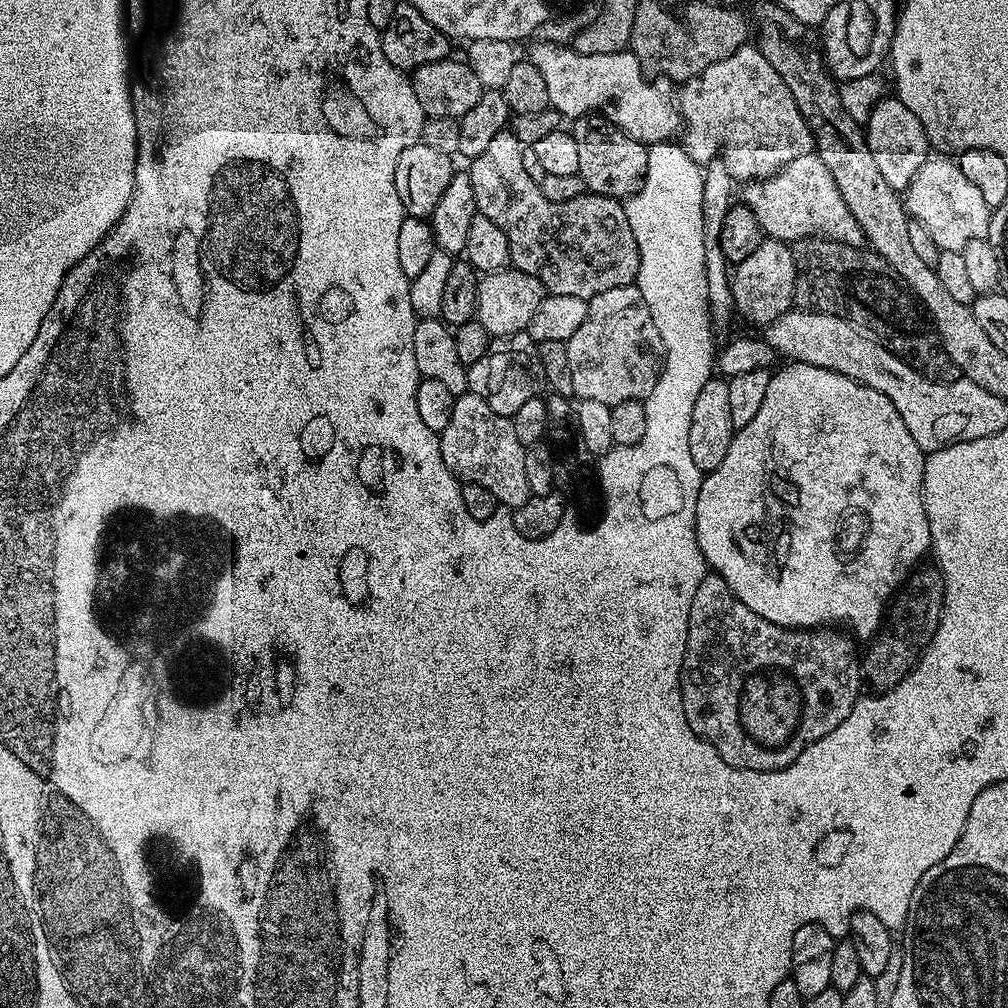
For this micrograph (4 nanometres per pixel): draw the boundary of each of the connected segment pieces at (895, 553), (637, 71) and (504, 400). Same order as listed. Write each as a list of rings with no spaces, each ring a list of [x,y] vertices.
[[[788,362],[783,366],[785,368],[777,367],[772,372],[770,386],[766,386],[762,410],[754,414],[754,422],[750,422],[733,435],[726,458],[722,458],[722,466],[707,473],[700,481],[696,507],[698,546],[704,555],[705,565],[714,570],[715,575],[721,576],[726,586],[730,586],[732,593],[746,606],[750,606],[754,614],[778,618],[784,627],[797,630],[840,626],[843,625],[840,624],[843,620],[848,620],[847,627],[851,635],[857,641],[868,642],[881,631],[890,601],[901,591],[913,569],[921,563],[919,560],[924,555],[929,555],[932,546],[930,522],[926,518],[924,505],[926,453],[918,446],[918,442],[914,442],[914,438],[910,438],[910,430],[906,430],[906,422],[902,422],[902,414],[894,410],[894,402],[890,402],[886,394],[865,384],[859,384],[858,381],[846,378],[834,370],[826,370],[822,366],[795,362]]]
[[[533,43],[530,59],[546,82],[551,107],[564,118],[599,114],[644,145],[662,144],[681,131],[680,105],[674,84],[649,78],[630,50],[614,54],[578,54],[571,46]]]
[[[527,331],[493,339],[487,354],[468,368],[469,389],[480,395],[494,414],[510,418],[522,405],[530,402],[530,398],[541,395],[540,387],[543,389],[546,381],[536,345],[537,341]]]

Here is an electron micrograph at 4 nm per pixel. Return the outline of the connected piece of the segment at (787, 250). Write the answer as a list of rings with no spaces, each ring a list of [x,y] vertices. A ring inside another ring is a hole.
[[[769,238],[764,239],[764,241],[758,246],[758,250],[754,250],[754,254],[750,254],[750,258],[746,258],[741,264],[735,265],[734,271],[731,273],[730,277],[735,311],[739,314],[741,312],[741,314],[752,324],[760,324],[759,326],[772,324],[779,316],[784,316],[793,307],[796,294],[796,258],[793,249],[789,247],[787,243]]]

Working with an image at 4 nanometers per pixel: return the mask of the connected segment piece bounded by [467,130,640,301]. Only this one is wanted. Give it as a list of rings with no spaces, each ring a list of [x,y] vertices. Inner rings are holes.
[[[505,130],[490,141],[486,150],[482,150],[482,154],[478,154],[478,158],[471,161],[467,169],[470,186],[474,186],[477,213],[490,218],[490,222],[494,222],[494,226],[506,234],[506,242],[510,242],[511,267],[541,280],[545,293],[553,296],[589,301],[592,296],[602,294],[603,291],[629,287],[638,274],[640,251],[623,203],[609,196],[591,194],[579,196],[570,202],[550,202],[534,178],[526,174],[522,163],[524,147],[510,130]]]

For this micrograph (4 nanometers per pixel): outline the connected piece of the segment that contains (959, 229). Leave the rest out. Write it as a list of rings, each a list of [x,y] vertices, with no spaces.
[[[929,158],[910,182],[902,199],[909,217],[926,226],[926,230],[930,230],[930,238],[934,238],[937,246],[945,252],[963,252],[970,241],[984,240],[988,236],[988,227],[992,225],[993,209],[986,198],[982,198],[978,186],[974,186],[974,182],[970,182],[970,178],[962,174],[959,163],[952,158]]]

